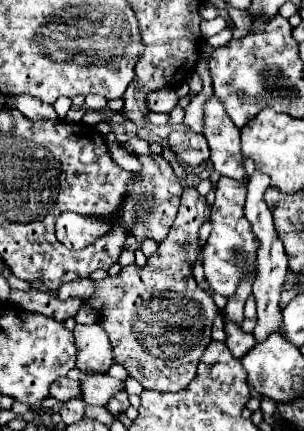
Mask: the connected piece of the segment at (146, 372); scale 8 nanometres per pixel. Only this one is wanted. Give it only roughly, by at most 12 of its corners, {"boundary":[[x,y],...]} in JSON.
{"boundary":[[195,188],[145,266],[63,284],[143,388],[183,390],[211,342]]}

